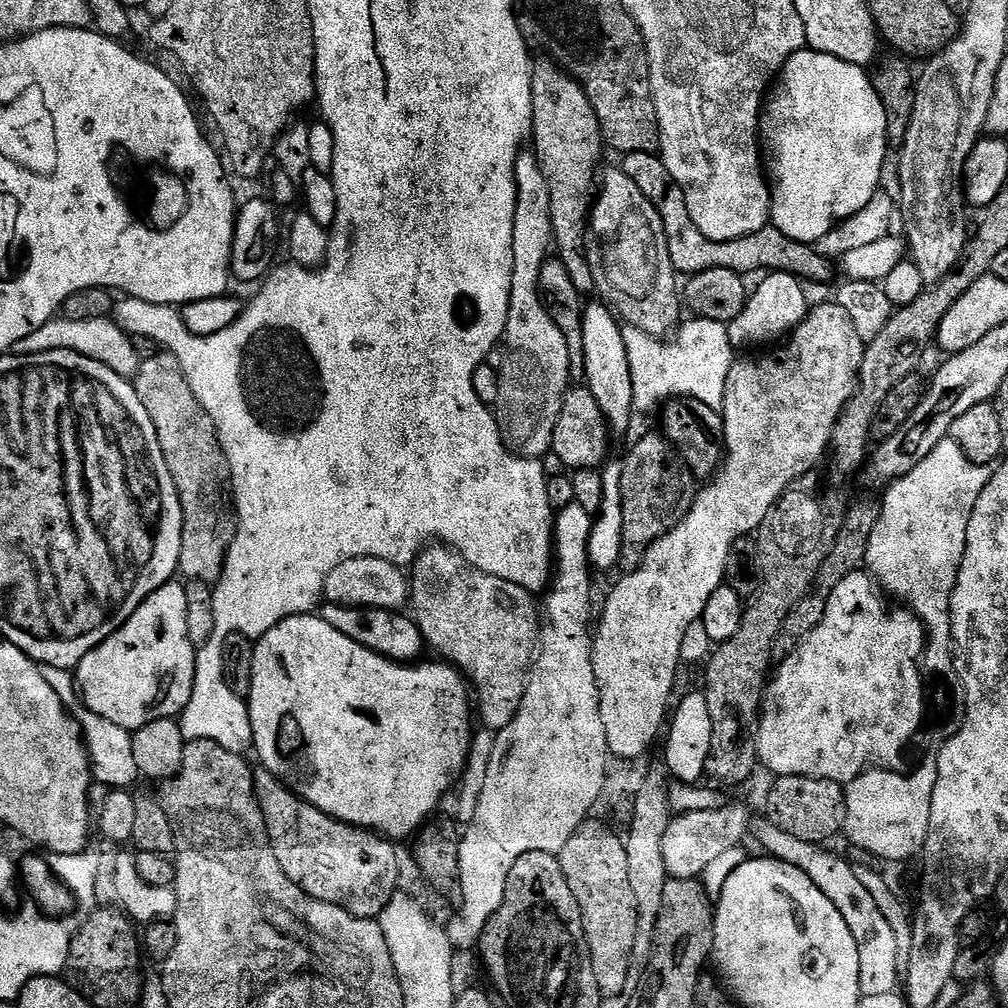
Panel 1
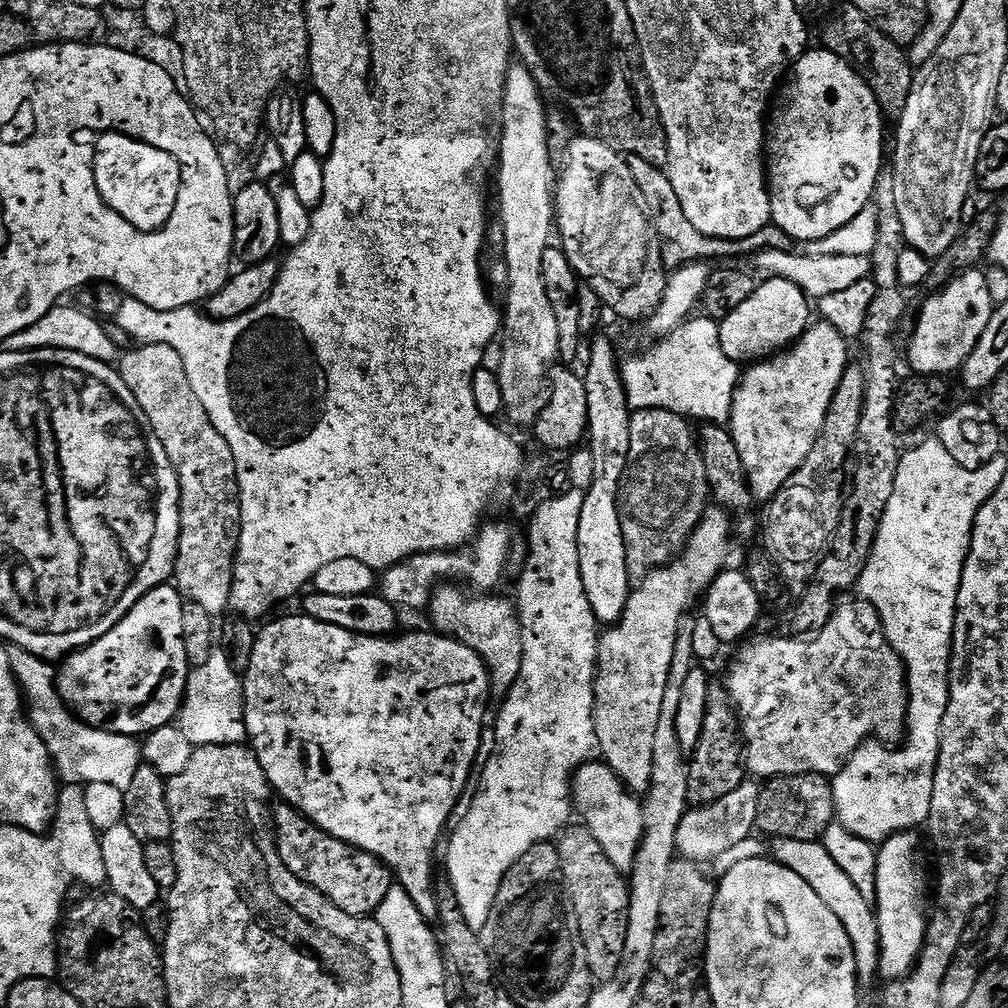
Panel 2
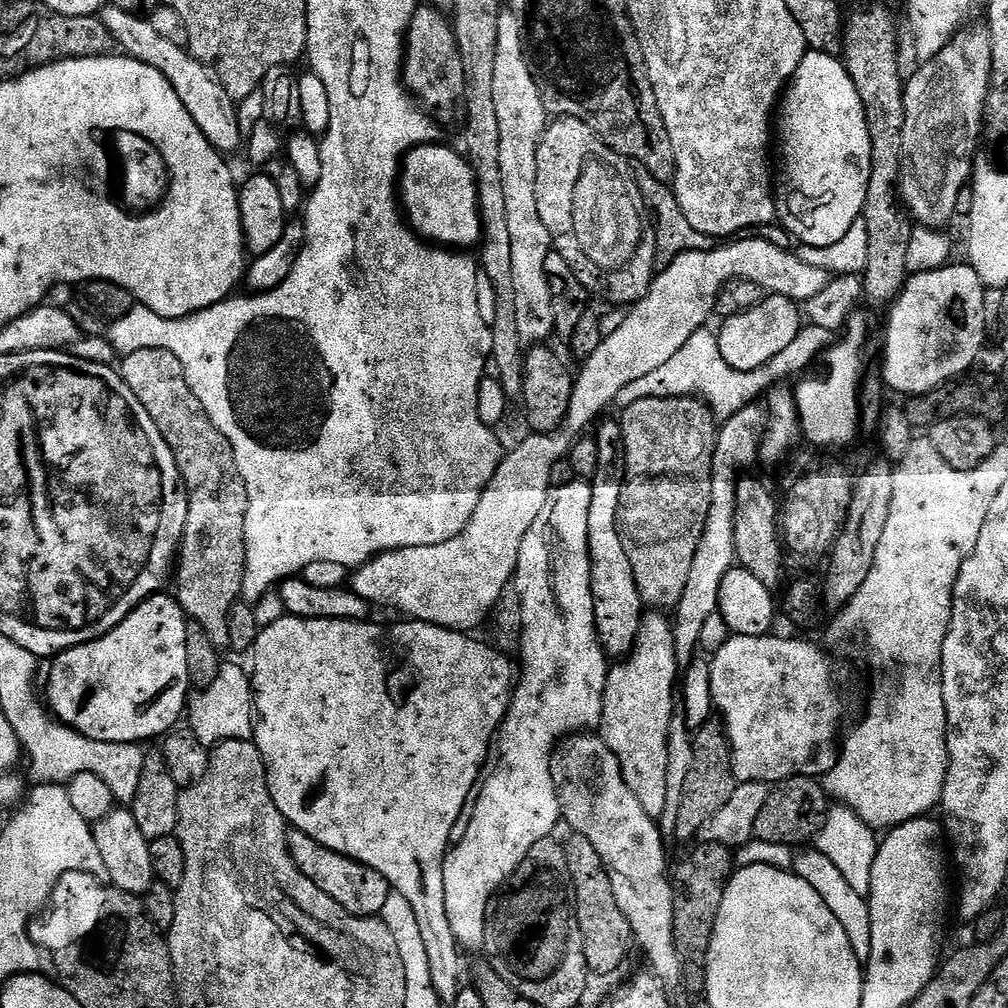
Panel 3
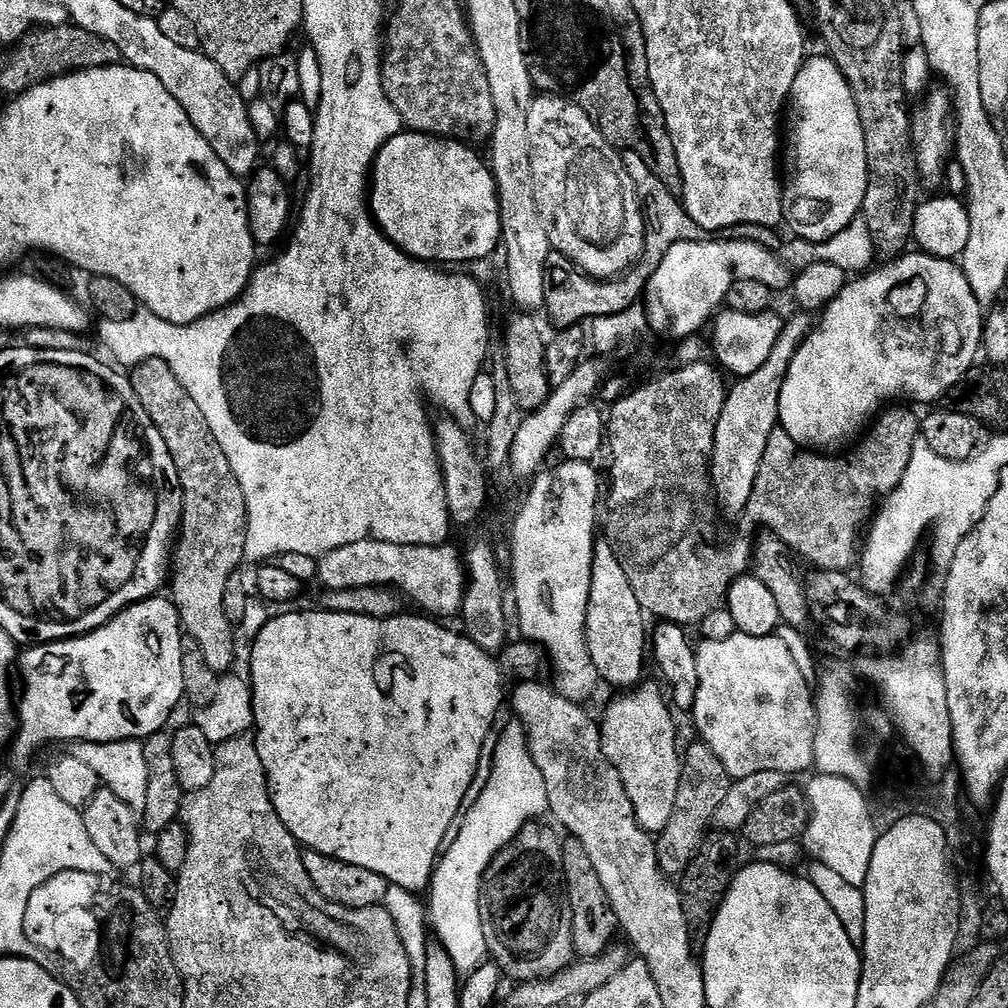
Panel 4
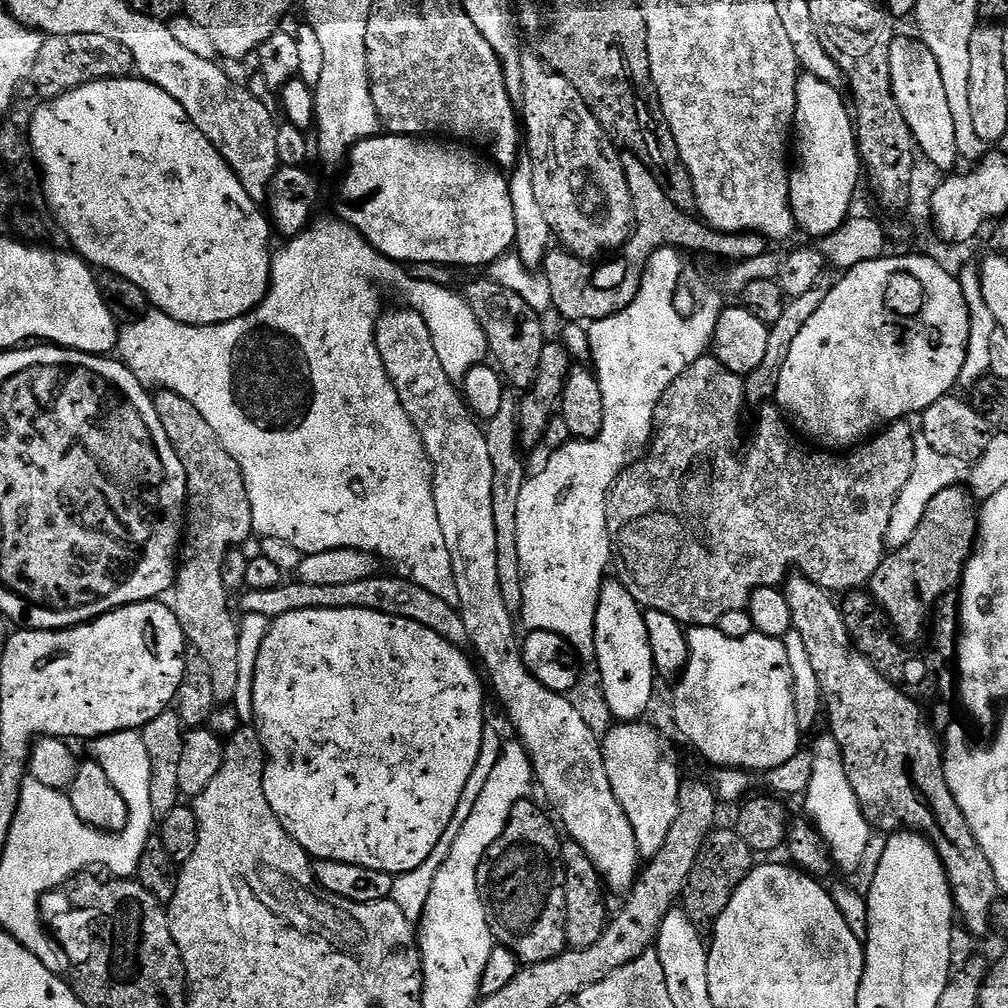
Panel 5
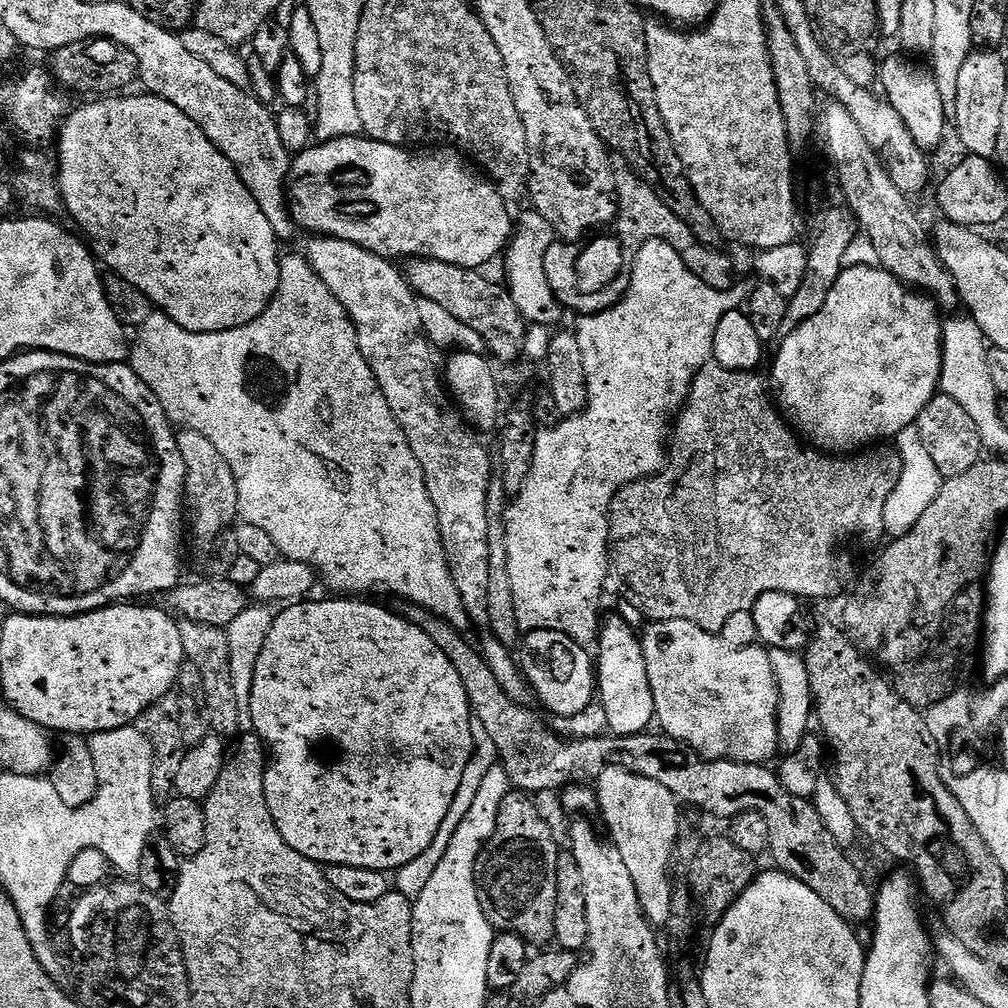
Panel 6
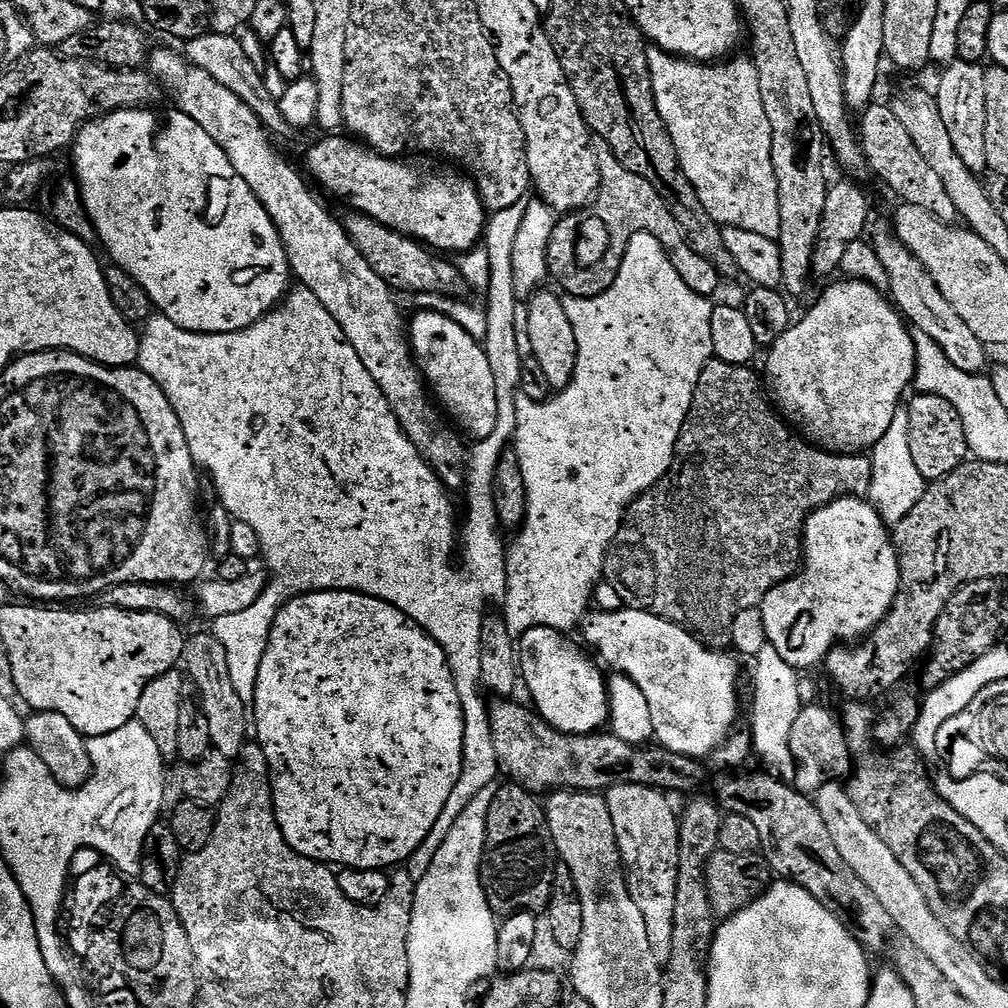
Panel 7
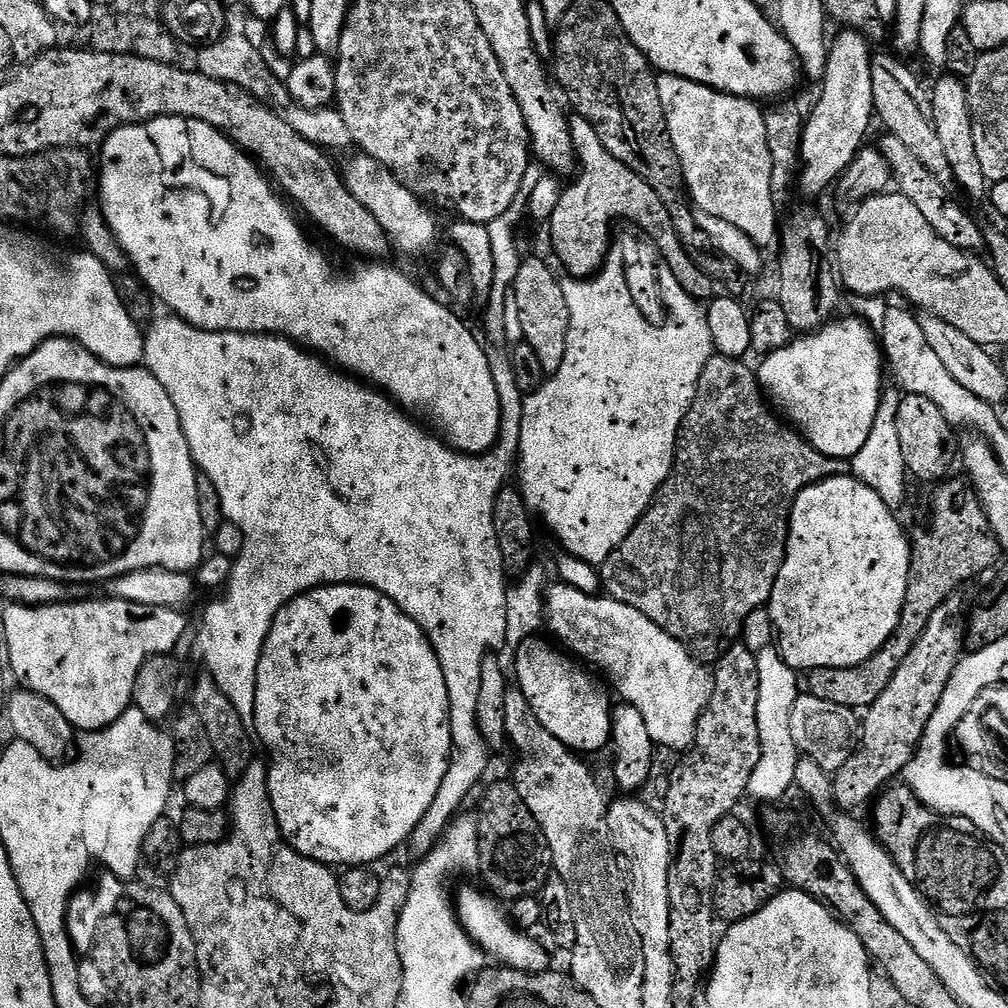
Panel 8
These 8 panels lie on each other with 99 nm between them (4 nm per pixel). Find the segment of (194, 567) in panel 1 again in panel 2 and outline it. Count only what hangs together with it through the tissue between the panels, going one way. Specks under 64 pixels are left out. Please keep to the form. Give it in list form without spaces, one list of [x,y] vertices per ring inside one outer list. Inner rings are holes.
[[[140,344],[133,352],[123,356],[124,353],[118,360],[122,382],[126,382],[130,394],[138,398],[142,414],[146,414],[158,442],[162,442],[162,450],[166,450],[166,458],[170,458],[174,466],[180,487],[180,537],[174,586],[187,603],[202,606],[202,610],[206,610],[206,614],[213,618],[223,617],[223,612],[227,613],[230,608],[236,551],[240,545],[240,483],[236,477],[236,463],[230,442],[218,434],[214,422],[210,422],[210,414],[206,414],[206,406],[198,402],[198,394],[194,394],[192,380],[186,378],[186,366],[182,366],[182,358],[178,358],[178,350],[174,350],[174,346]]]

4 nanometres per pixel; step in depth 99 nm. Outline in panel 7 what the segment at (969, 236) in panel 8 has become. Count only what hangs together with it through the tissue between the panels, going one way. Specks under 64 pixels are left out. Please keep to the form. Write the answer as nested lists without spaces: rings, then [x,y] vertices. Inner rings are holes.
[[[873,102],[863,109],[861,120],[858,120],[858,135],[860,145],[864,150],[864,157],[868,162],[871,175],[876,175],[890,191],[906,204],[922,206],[926,214],[934,214],[944,224],[955,225],[958,213],[950,194],[946,194],[946,186],[942,186],[942,178],[938,178],[926,158],[922,158],[921,151],[910,138],[906,126],[902,126],[898,114],[887,103]]]

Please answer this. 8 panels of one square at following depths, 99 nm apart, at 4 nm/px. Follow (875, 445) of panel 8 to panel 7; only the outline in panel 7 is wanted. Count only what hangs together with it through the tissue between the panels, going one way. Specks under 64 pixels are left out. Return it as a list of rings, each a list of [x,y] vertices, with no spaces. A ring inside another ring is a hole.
[[[902,406],[896,411],[894,422],[890,422],[890,430],[882,434],[882,438],[871,449],[872,481],[867,499],[885,524],[895,526],[918,506],[926,487],[922,474],[918,474],[918,465],[914,463],[914,454],[910,450],[910,418],[907,407]]]

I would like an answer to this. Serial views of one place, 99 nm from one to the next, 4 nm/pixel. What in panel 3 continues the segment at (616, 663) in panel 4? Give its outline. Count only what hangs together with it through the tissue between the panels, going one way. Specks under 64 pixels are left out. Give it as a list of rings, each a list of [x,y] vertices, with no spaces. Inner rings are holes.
[[[605,419],[595,429],[597,432],[594,432],[600,470],[599,475],[590,484],[592,496],[588,511],[588,553],[592,559],[592,597],[594,598],[596,638],[609,657],[624,658],[636,645],[646,605],[640,598],[640,591],[634,582],[634,570],[630,570],[630,560],[626,558],[626,550],[622,550],[622,542],[616,525],[616,511],[620,501],[622,480],[619,475],[611,476],[611,472],[615,464],[617,467],[621,463],[622,441],[619,423],[615,419],[607,420]]]

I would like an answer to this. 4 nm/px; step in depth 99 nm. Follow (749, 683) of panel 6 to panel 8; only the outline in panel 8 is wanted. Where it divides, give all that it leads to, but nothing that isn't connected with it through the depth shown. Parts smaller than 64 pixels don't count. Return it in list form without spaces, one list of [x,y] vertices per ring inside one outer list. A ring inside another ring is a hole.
[[[556,584],[546,596],[546,628],[552,631],[573,657],[581,656],[589,660],[596,668],[601,668],[608,675],[610,683],[623,703],[636,708],[646,721],[646,730],[650,730],[653,745],[673,748],[676,754],[683,754],[692,747],[696,737],[696,724],[708,705],[712,693],[713,673],[690,655],[682,642],[678,642],[666,630],[662,630],[646,614],[634,610],[634,606],[626,606],[607,595],[591,596],[580,588],[567,588],[564,584]]]

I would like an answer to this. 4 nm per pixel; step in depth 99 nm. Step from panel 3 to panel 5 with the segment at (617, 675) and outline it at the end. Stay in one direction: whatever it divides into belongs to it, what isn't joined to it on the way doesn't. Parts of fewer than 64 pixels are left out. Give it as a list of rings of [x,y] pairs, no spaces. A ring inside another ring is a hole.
[[[617,723],[617,728],[603,733],[602,747],[606,778],[610,778],[614,798],[618,798],[630,820],[641,857],[651,858],[662,850],[666,834],[670,834],[670,826],[674,826],[678,818],[682,775],[667,738],[658,729],[644,723]]]

